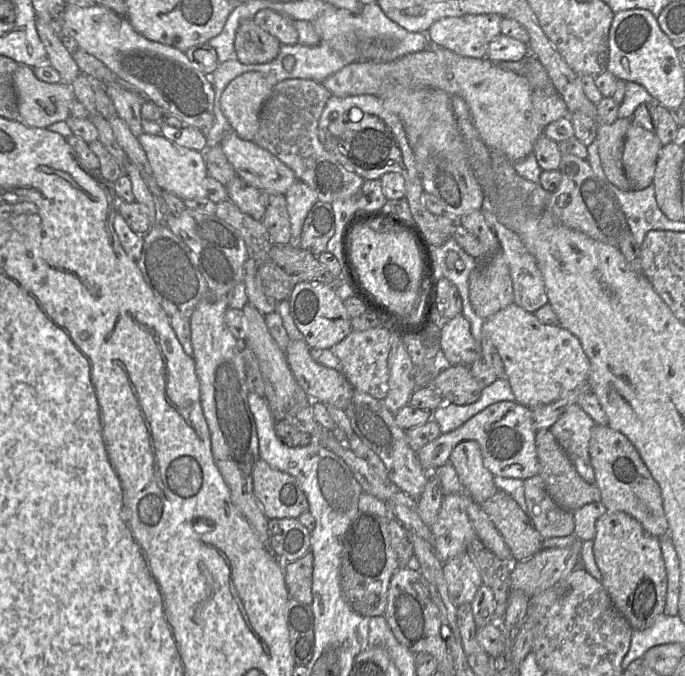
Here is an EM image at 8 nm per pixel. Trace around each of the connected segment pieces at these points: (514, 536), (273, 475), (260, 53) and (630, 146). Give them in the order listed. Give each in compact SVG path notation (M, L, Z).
M498 490L479 505L493 522L517 562L527 560L543 549L543 538L509 494Z
M261 459L253 468L253 492L268 519L298 518L309 509L298 480Z
M254 19L241 20L236 32L235 57L243 64L261 64L270 62L279 54L281 43L269 32L258 26Z
M636 122L628 128L622 154L630 190L643 190L653 184L658 153L662 147L655 133Z

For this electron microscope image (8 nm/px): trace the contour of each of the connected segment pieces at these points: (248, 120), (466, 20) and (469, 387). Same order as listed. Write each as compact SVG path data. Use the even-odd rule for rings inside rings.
M245 72L233 79L221 94L221 110L231 130L241 139L254 140L260 113L273 87L262 73Z
M494 13L445 17L434 22L426 36L434 47L482 59L487 56L490 43L500 35L502 18Z
M465 365L446 366L435 376L432 386L444 401L455 405L473 404L483 391L471 374L470 367Z

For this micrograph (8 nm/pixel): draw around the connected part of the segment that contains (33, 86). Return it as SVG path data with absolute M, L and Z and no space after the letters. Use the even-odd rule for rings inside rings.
M19 64L13 74L19 120L29 127L46 128L69 117L74 95L70 85L39 80L33 69Z

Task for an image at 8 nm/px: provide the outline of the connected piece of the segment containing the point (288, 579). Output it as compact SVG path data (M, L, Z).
M307 552L301 558L283 563L285 583L291 598L311 605L313 554Z

